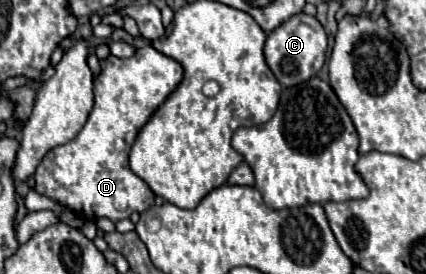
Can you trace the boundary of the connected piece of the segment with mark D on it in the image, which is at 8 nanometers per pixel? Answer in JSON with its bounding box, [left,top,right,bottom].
[34,46,182,222]

